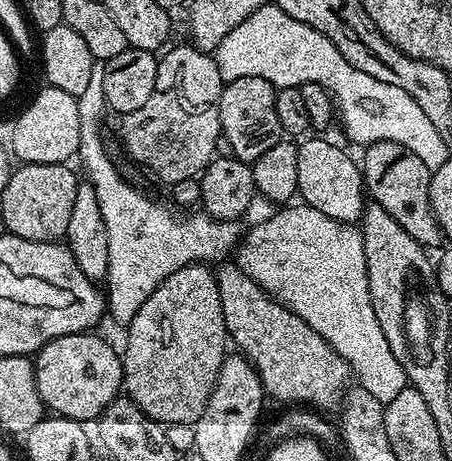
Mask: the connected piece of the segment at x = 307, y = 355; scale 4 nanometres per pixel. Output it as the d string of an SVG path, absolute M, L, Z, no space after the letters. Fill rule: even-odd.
M235 263L219 264L216 276L229 340L237 352L250 360L260 375L263 390L278 401L301 403L322 411L341 406L352 381L349 363L338 357L337 351L300 315L271 297Z

